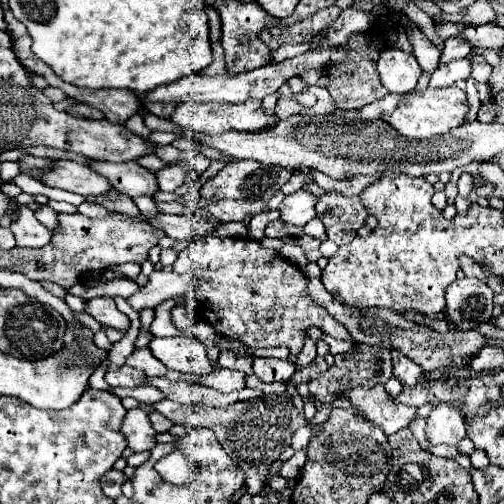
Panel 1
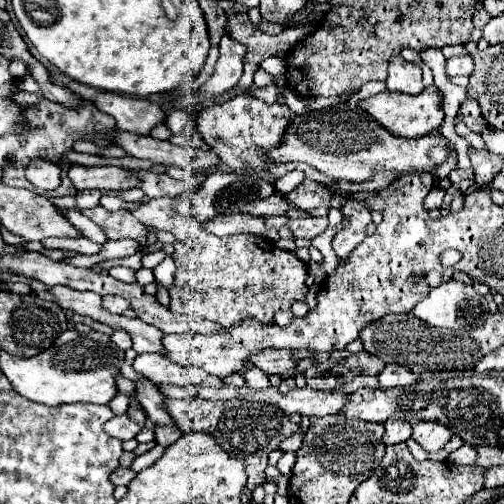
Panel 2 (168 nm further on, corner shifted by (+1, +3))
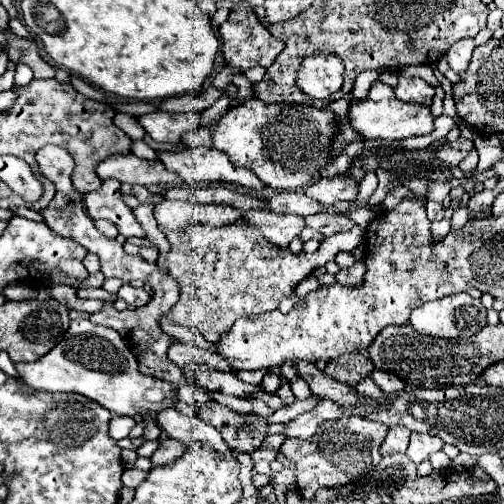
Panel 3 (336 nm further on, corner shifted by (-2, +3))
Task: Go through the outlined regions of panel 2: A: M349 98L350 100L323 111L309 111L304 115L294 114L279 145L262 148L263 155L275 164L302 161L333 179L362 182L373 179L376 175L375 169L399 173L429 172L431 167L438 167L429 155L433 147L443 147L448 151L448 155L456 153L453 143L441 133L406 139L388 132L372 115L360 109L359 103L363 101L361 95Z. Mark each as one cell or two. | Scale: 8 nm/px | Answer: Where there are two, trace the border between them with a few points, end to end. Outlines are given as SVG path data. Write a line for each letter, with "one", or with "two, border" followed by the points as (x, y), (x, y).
A: one

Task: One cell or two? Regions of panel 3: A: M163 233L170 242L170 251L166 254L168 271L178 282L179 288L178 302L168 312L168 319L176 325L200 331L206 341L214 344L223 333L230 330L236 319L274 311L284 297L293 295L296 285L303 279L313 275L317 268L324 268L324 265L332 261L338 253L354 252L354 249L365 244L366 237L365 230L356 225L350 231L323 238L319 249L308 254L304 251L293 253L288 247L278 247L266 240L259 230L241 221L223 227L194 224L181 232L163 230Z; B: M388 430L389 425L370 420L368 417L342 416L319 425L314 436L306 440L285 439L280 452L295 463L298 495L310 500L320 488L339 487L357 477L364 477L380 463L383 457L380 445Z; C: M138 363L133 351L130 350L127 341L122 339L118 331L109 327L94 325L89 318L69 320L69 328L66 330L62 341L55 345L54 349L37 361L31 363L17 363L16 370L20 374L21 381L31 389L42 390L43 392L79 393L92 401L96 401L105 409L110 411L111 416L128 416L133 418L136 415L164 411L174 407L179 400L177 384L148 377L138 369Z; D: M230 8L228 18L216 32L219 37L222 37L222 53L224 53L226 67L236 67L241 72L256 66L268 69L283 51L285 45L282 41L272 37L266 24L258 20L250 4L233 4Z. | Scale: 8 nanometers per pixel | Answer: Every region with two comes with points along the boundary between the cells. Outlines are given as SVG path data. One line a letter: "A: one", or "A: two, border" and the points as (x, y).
A: one
B: one
C: one
D: one

